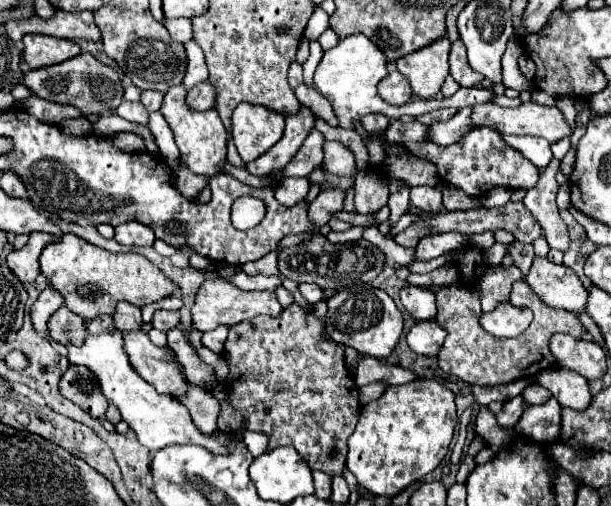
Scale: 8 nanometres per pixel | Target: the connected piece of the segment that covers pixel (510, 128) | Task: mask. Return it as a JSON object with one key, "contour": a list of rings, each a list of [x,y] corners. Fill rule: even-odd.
{"contour":[[[534,101],[522,103],[516,109],[510,107],[498,107],[494,103],[490,105],[474,105],[474,113],[472,113],[472,123],[474,125],[486,125],[496,129],[498,133],[506,135],[506,133],[516,133],[516,135],[538,135],[548,139],[550,143],[560,141],[562,137],[570,135],[570,125],[564,119],[564,113],[558,107],[548,107],[548,105],[540,105]]]}

